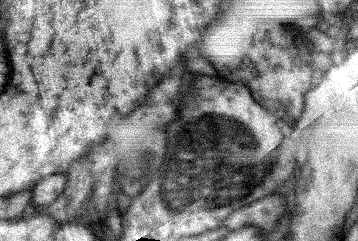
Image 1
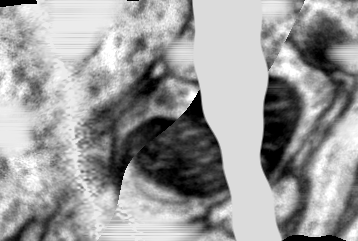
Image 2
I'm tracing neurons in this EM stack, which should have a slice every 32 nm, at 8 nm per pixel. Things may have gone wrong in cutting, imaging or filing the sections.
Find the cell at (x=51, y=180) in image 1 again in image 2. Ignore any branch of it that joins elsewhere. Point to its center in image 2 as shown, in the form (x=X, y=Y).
(x=30, y=238)

